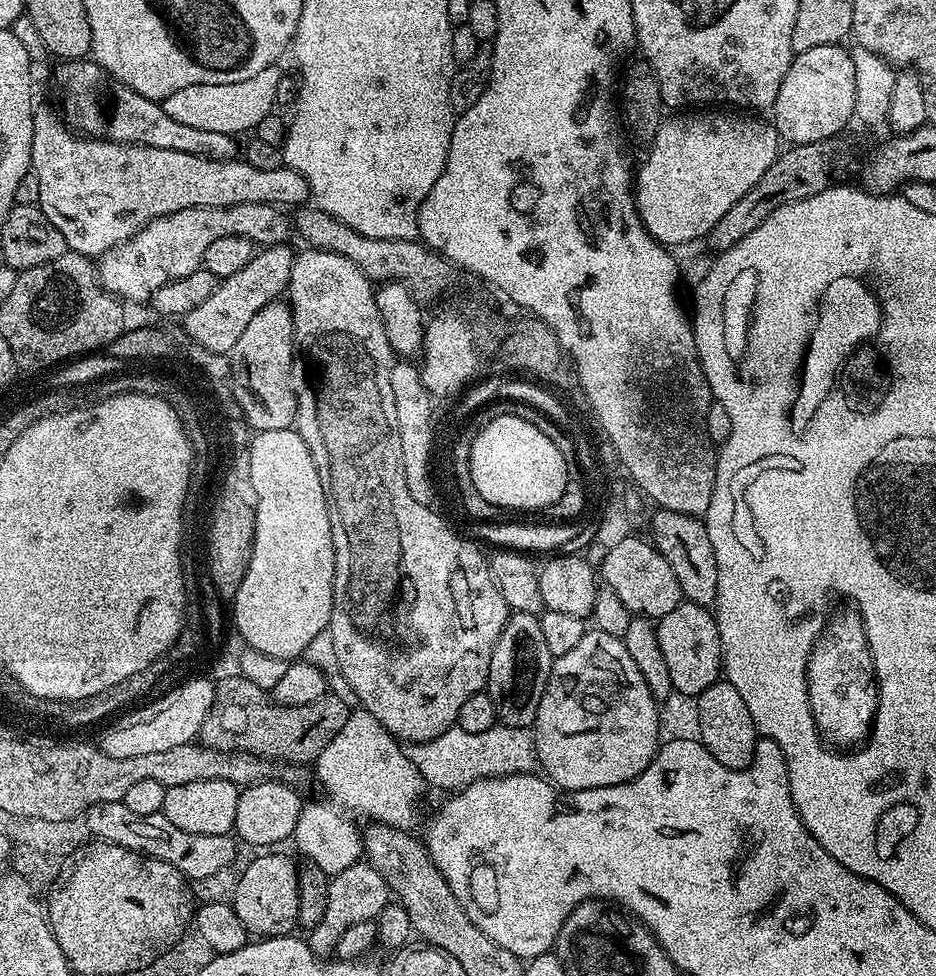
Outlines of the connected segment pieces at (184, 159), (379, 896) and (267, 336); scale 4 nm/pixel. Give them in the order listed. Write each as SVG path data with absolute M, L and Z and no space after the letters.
M44 108L34 115L31 172L38 178L40 209L58 226L62 238L66 238L68 251L89 258L99 258L111 248L128 240L159 216L169 216L187 208L229 208L246 202L262 202L277 206L309 203L308 183L293 168L281 166L274 170L254 170L247 160L211 160L194 154L182 154L178 150L162 150L141 144L116 144L112 140L94 140L77 134L64 123L59 111Z
M357 862L348 869L333 875L328 881L328 897L326 910L322 913L322 922L307 933L306 947L311 955L317 958L331 957L338 946L338 938L350 930L350 926L358 926L358 922L375 921L381 910L390 903L390 889L383 874L367 862Z
M283 299L262 306L234 349L236 372L248 379L248 388L256 400L239 401L247 427L256 432L293 427L296 418L296 394L292 391L292 310Z

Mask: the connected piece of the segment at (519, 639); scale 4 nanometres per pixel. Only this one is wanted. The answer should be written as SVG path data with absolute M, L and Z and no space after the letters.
M512 612L502 634L490 654L490 670L486 691L494 702L497 721L506 727L531 729L536 723L538 702L546 690L554 657L546 647L539 615L530 612Z

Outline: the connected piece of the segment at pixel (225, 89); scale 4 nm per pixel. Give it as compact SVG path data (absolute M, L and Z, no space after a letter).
M279 63L266 66L251 78L243 82L222 82L221 84L203 84L186 86L183 90L174 90L163 100L166 114L186 126L195 126L198 130L215 130L217 134L230 134L239 137L240 132L249 132L257 128L260 122L274 112L277 107L276 95L278 82L286 75Z

